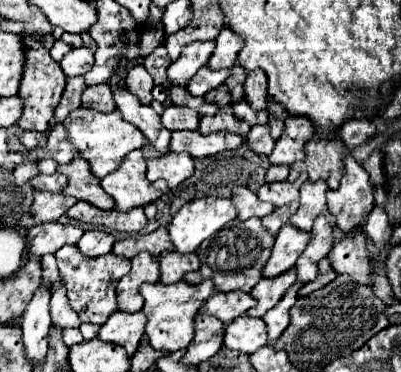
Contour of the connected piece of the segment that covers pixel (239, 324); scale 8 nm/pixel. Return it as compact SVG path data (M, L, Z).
M242 315L226 327L224 333L226 349L254 353L264 345L266 345L266 325L262 319L252 319L248 315Z

